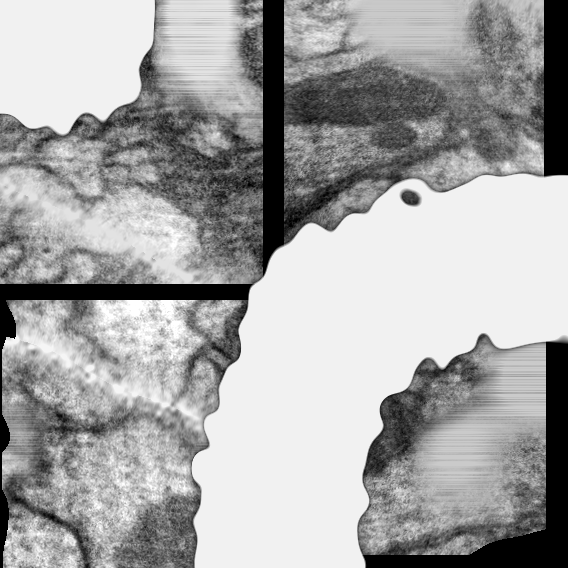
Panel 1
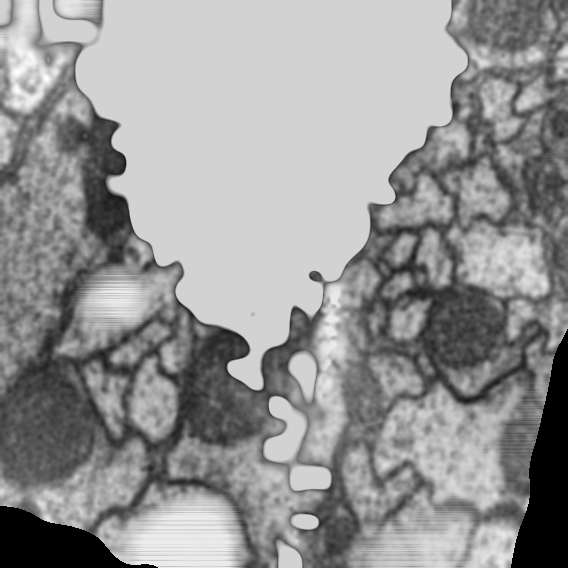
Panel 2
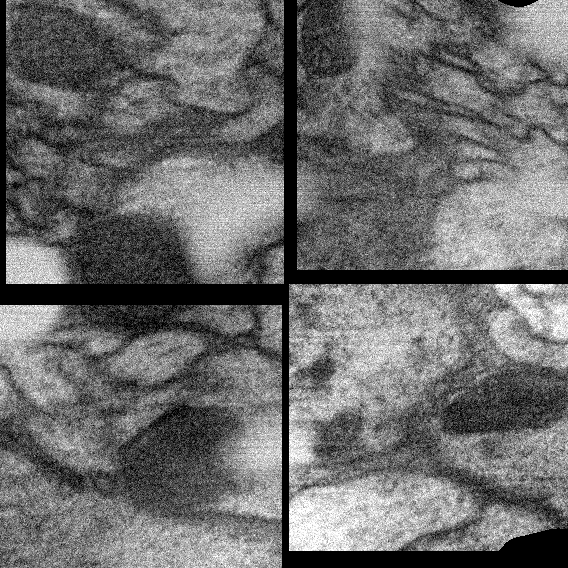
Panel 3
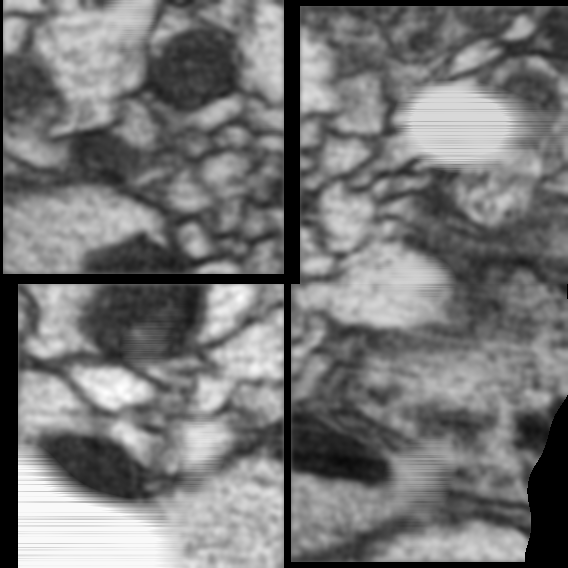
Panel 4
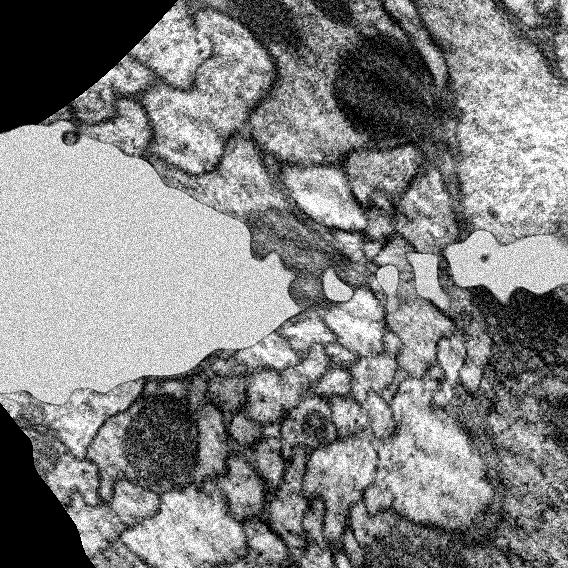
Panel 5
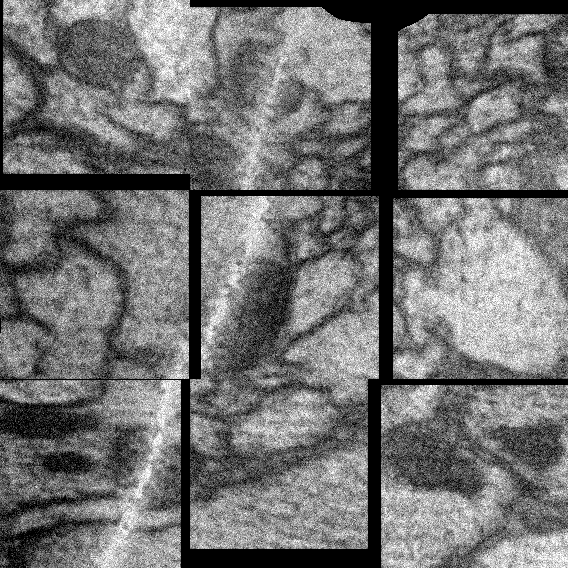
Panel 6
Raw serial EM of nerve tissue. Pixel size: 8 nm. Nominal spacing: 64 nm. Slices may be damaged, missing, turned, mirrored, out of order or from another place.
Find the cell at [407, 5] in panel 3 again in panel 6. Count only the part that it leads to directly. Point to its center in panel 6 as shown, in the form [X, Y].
[541, 20]

